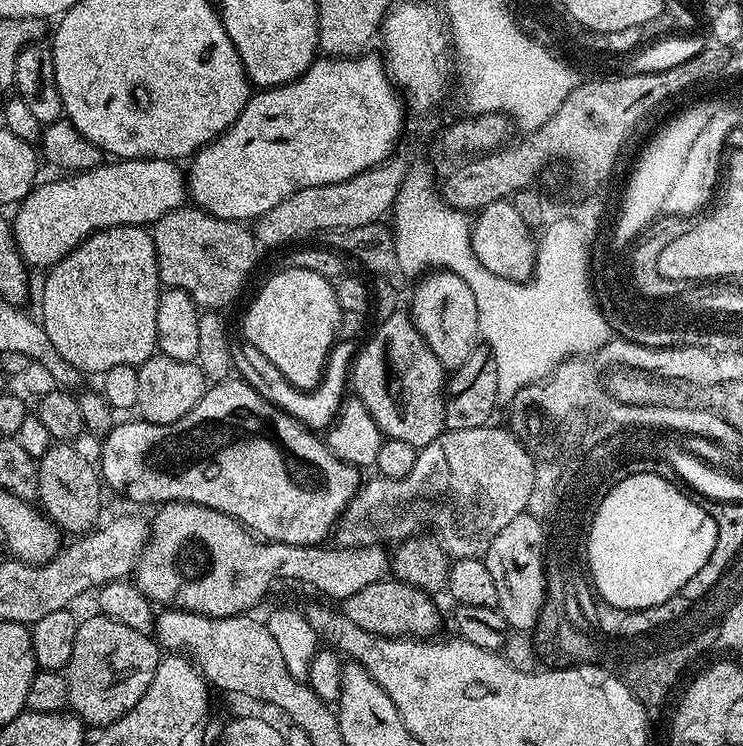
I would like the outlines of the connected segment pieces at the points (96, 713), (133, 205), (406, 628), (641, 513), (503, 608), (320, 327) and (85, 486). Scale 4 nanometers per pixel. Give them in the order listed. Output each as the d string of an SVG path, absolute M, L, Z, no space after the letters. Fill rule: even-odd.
M103 614L95 615L76 625L74 654L70 654L66 669L68 708L85 725L97 724L97 729L103 730L138 706L154 678L154 670L158 670L162 649L152 636L130 630L130 626L122 626L122 622L114 622Z
M116 158L85 172L61 175L61 180L52 180L49 184L37 183L31 194L20 201L15 209L16 217L13 215L10 220L20 256L33 269L47 270L98 231L97 225L92 224L85 228L52 228L52 219L80 220L87 212L113 212L118 226L155 224L174 209L185 207L189 191L185 169L180 167L175 160ZM68 204L72 204L72 208Z
M385 578L374 582L374 586L366 586L366 590L358 590L358 594L350 594L350 598L342 602L342 610L350 622L375 636L428 638L439 633L436 631L440 628L440 612L432 600L435 599L427 592L398 579Z
M658 473L626 477L605 494L594 514L588 532L589 570L596 592L614 607L658 607L682 590L717 551L714 518L668 480Z
M527 511L518 514L518 518L508 523L490 542L482 559L490 578L494 582L494 591L498 593L496 611L502 614L513 632L531 633L542 614L544 596L547 594L547 578L544 576L546 550L544 550L545 525Z
M288 266L285 272L280 272L277 276L272 276L260 288L260 293L252 300L252 305L248 308L248 313L244 316L244 336L243 339L249 344L258 346L258 350L262 350L262 354L266 354L266 358L270 358L270 362L274 362L274 366L278 366L278 370L289 383L301 390L312 390L321 383L324 375L324 369L330 359L328 351L332 348L332 343L337 343L338 329L340 326L340 307L336 301L336 295L332 289L332 280L322 274L314 274L314 270L298 270L294 266Z
M56 442L38 460L38 504L49 520L65 533L87 534L97 527L100 516L100 488L102 477L96 464L78 454L68 442Z

